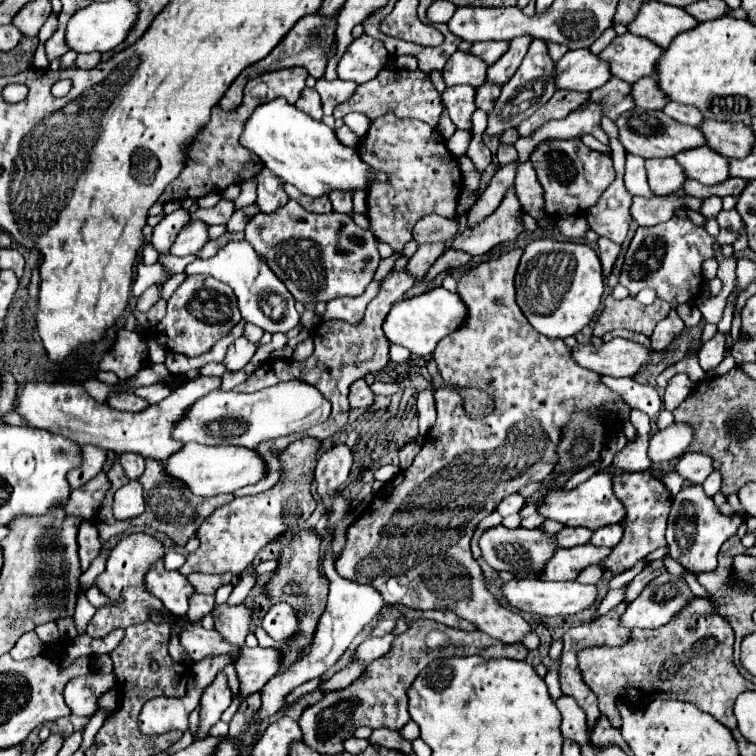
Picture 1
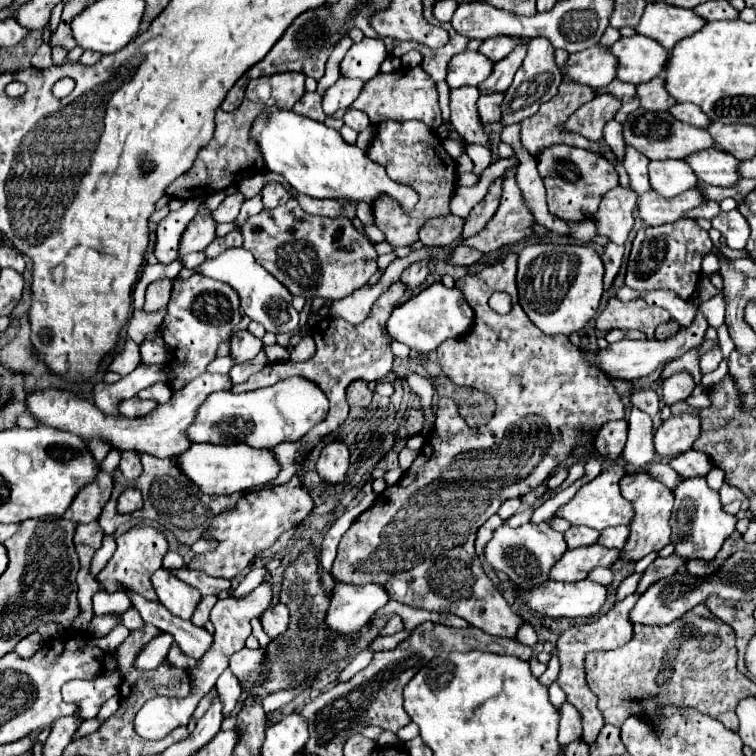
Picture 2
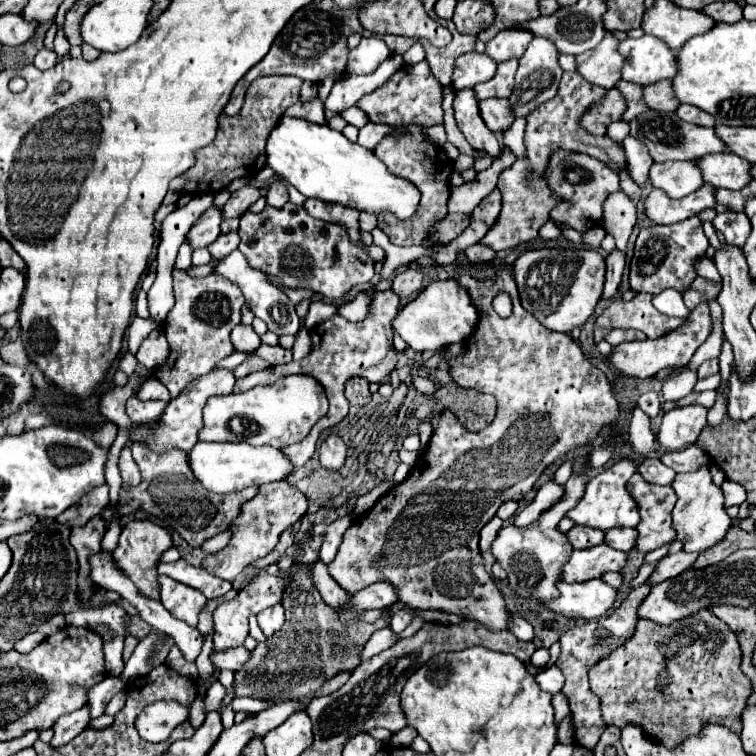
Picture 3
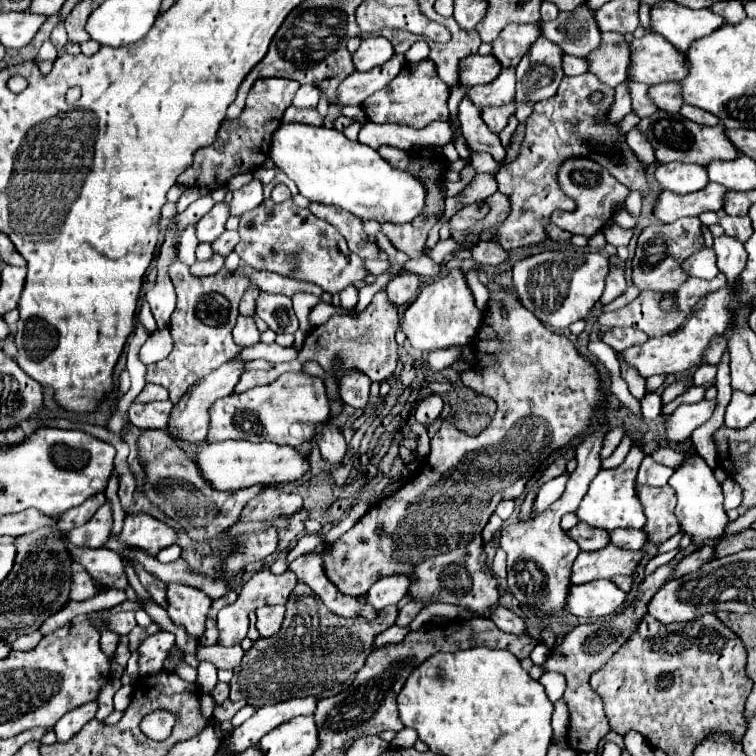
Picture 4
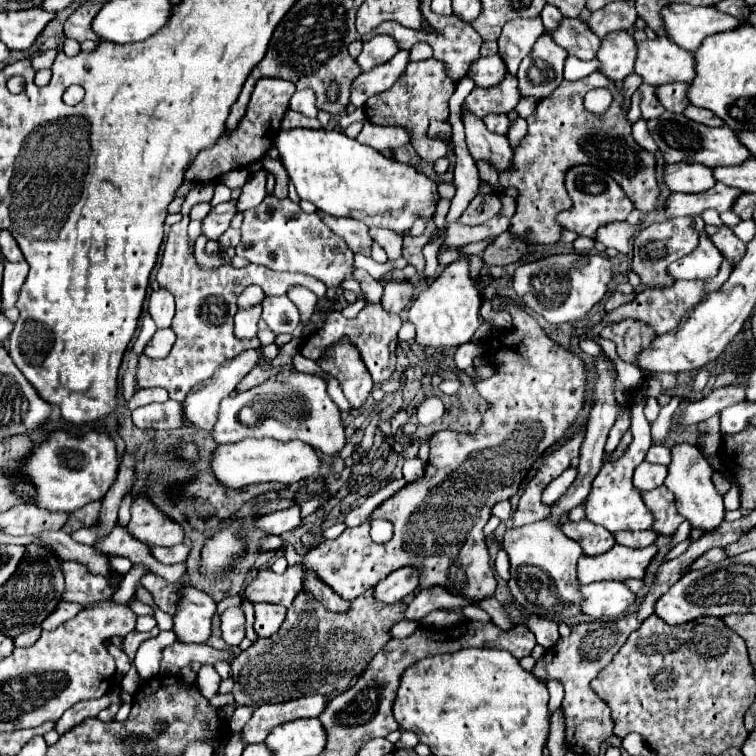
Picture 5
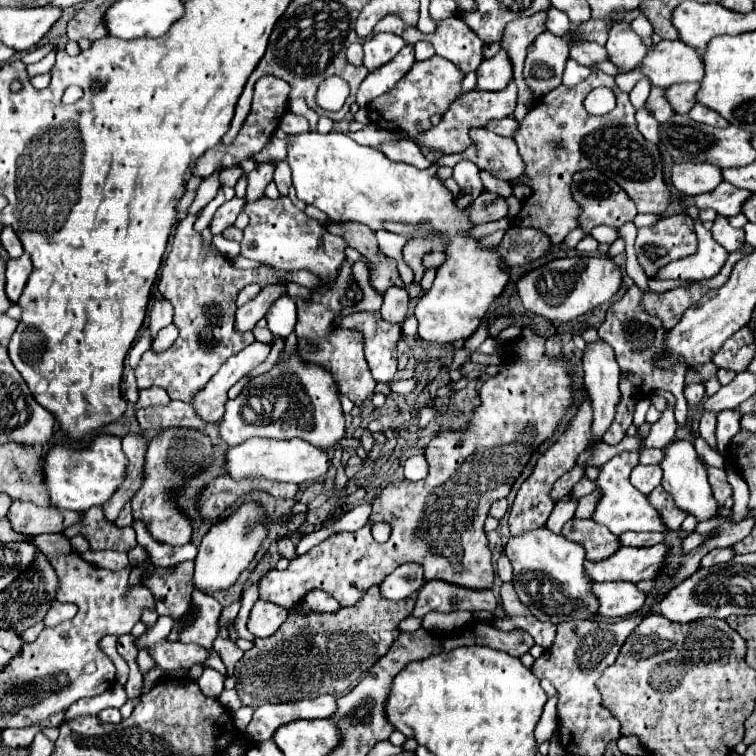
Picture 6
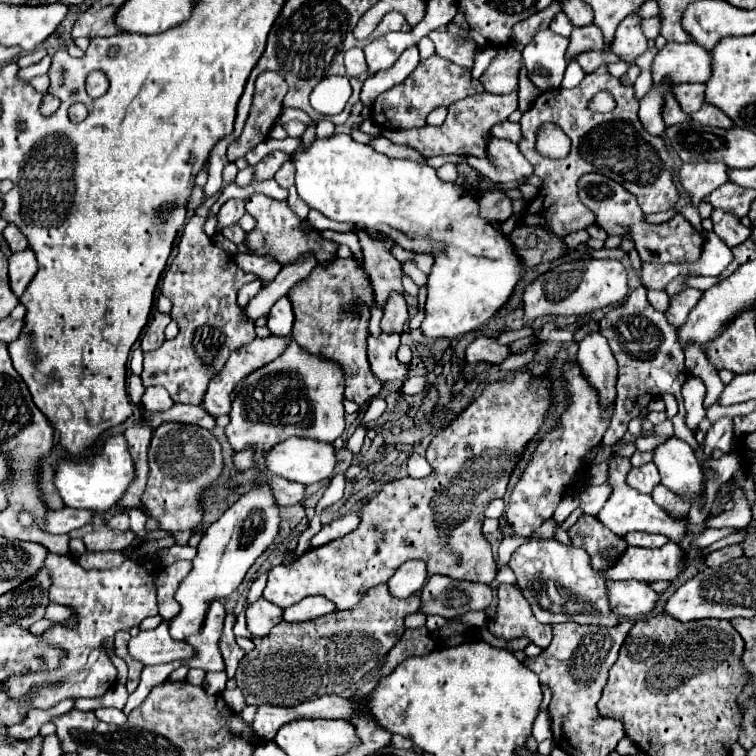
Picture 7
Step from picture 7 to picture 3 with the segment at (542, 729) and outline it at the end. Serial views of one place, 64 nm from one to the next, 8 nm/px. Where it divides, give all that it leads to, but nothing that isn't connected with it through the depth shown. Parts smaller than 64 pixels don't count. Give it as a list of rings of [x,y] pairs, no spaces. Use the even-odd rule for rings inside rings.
[[[548,666],[544,672],[540,672],[536,676],[536,682],[540,684],[542,690],[546,690],[548,694],[558,694],[562,692],[562,686],[564,686],[564,676],[562,672],[556,668],[556,666]]]

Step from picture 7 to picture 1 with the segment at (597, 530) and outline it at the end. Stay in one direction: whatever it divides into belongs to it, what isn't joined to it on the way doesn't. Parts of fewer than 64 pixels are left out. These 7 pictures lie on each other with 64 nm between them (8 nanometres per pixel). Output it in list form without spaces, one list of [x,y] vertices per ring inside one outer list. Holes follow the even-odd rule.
[[[564,528],[556,536],[558,536],[562,548],[574,548],[580,544],[588,544],[592,538],[592,530],[588,530],[588,528]]]

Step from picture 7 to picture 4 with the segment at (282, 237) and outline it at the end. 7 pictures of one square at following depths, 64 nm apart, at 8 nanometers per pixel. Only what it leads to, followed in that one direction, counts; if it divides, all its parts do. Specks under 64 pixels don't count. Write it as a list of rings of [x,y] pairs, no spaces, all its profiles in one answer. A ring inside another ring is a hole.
[[[268,198],[252,212],[244,212],[244,216],[240,216],[240,244],[234,250],[244,264],[256,270],[308,280],[330,294],[338,294],[354,280],[364,280],[364,276],[368,276],[362,258],[348,250],[340,232],[336,232],[328,222],[316,218],[310,210],[298,208],[292,198],[280,204]]]

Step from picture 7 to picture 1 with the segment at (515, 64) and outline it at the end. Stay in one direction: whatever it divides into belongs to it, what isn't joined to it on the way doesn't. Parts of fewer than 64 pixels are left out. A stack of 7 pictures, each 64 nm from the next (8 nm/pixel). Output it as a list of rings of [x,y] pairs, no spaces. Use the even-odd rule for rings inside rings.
[[[458,50],[450,56],[450,60],[444,68],[444,82],[446,82],[446,86],[470,84],[470,86],[478,88],[486,80],[486,70],[488,70],[488,64],[484,60]]]

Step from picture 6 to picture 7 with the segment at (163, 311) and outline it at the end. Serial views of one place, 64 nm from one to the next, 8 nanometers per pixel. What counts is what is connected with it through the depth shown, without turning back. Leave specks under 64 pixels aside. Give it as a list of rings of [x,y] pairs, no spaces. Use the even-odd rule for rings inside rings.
[[[158,312],[152,316],[152,320],[150,320],[150,324],[140,340],[140,348],[144,354],[152,352],[164,344],[164,328],[168,326],[168,322],[170,322],[170,316],[164,316]]]

